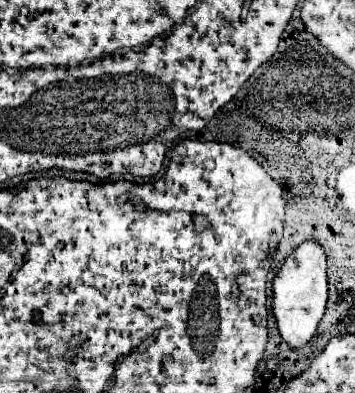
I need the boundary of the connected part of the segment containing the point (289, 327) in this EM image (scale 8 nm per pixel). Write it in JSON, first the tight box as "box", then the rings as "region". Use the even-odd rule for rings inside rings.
{"box":[272,239,328,349],"region":[[[308,239],[308,241],[300,243],[284,259],[280,271],[276,273],[276,277],[272,281],[272,291],[274,291],[272,313],[276,317],[276,325],[278,325],[282,339],[294,349],[306,345],[312,339],[312,335],[316,333],[316,327],[324,315],[326,299],[328,299],[326,253],[316,239]]]}

